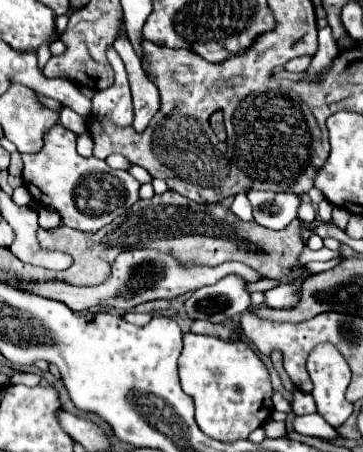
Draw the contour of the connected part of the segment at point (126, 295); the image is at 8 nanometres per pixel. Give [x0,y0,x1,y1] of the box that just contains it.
[23,249,261,311]

